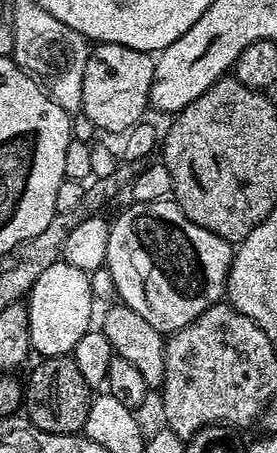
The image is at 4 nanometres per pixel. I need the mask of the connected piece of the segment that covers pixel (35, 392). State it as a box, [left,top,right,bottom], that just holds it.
[23,356,94,435]

